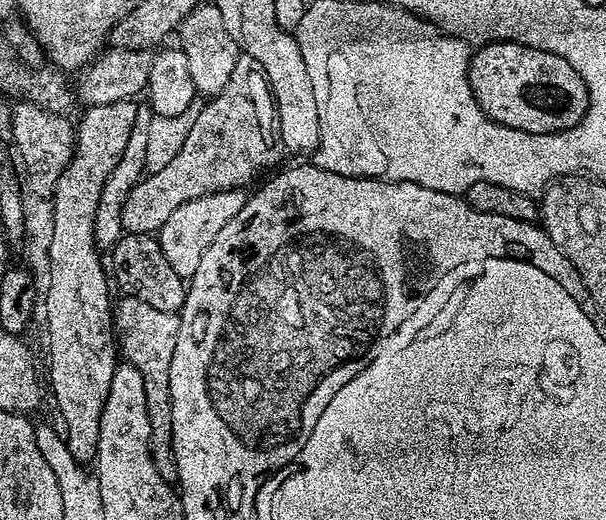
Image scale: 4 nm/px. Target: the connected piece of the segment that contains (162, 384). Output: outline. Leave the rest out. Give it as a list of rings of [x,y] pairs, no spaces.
[[[120,300],[113,312],[115,342],[124,362],[139,369],[143,377],[143,390],[147,392],[147,417],[151,421],[151,461],[159,469],[159,477],[171,484],[177,483],[177,462],[173,444],[173,410],[171,409],[171,357],[175,357],[175,341],[179,337],[181,317],[178,312],[155,309],[147,301]]]

